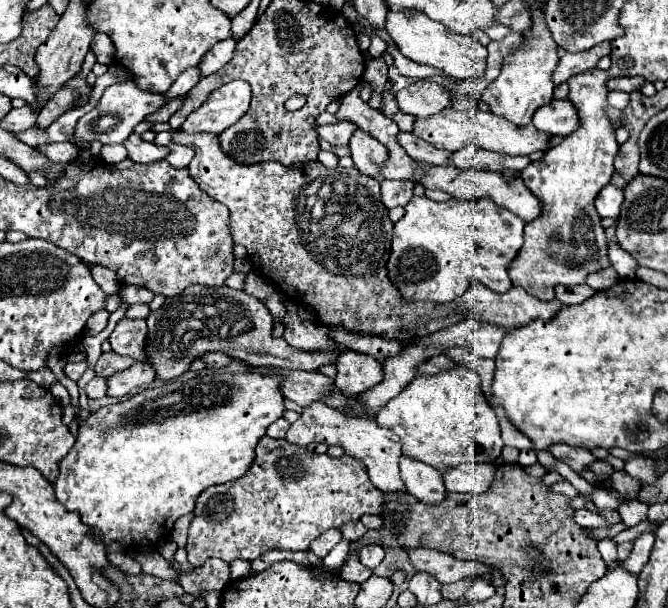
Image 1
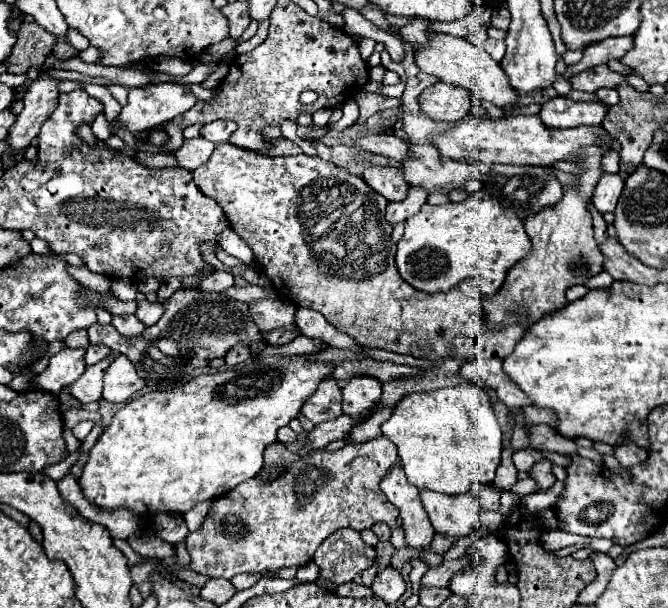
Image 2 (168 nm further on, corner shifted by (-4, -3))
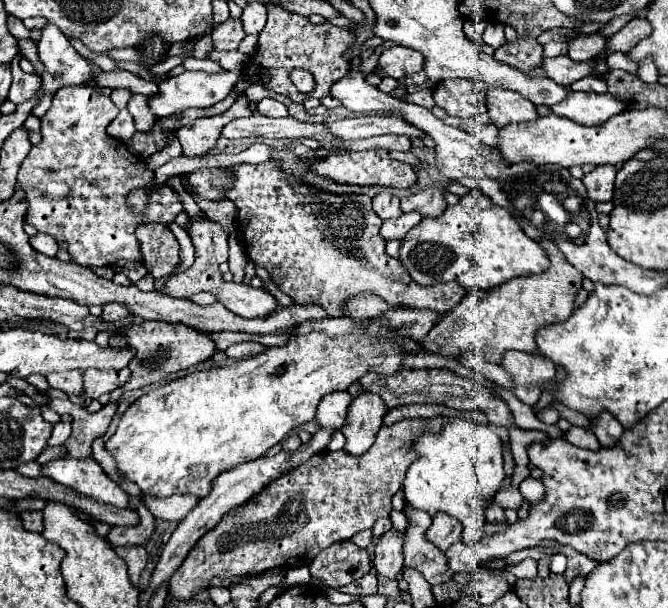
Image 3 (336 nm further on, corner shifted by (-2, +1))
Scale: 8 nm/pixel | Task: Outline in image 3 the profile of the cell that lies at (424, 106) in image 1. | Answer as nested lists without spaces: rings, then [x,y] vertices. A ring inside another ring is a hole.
[[[444,80],[434,88],[434,100],[450,116],[472,118],[488,112],[486,84],[476,80]]]

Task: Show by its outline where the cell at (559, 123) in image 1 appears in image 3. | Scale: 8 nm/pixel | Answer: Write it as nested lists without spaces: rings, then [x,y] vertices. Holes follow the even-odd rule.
[[[570,92],[566,100],[552,106],[552,112],[556,116],[564,116],[564,118],[570,118],[570,120],[586,124],[586,126],[602,124],[610,116],[620,114],[622,110],[624,110],[624,104],[610,92],[606,92],[606,94]]]

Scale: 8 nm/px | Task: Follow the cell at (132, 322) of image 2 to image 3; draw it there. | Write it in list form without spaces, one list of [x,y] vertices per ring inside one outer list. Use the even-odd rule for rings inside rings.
[[[110,302],[110,304],[104,304],[104,306],[102,306],[102,320],[106,320],[106,322],[122,320],[122,318],[126,318],[128,314],[130,314],[130,312],[126,312],[126,308],[122,308],[122,304]]]

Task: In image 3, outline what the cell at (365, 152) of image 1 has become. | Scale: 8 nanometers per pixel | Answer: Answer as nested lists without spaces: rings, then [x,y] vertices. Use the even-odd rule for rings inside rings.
[[[388,192],[384,194],[378,194],[374,200],[372,200],[372,208],[374,212],[382,218],[382,220],[390,220],[390,218],[398,218],[402,214],[400,210],[400,200]]]

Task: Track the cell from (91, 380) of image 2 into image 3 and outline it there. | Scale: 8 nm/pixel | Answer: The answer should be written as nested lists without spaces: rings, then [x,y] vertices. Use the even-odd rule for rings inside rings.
[[[66,370],[54,372],[46,376],[50,388],[58,388],[68,396],[82,396],[82,370]]]

